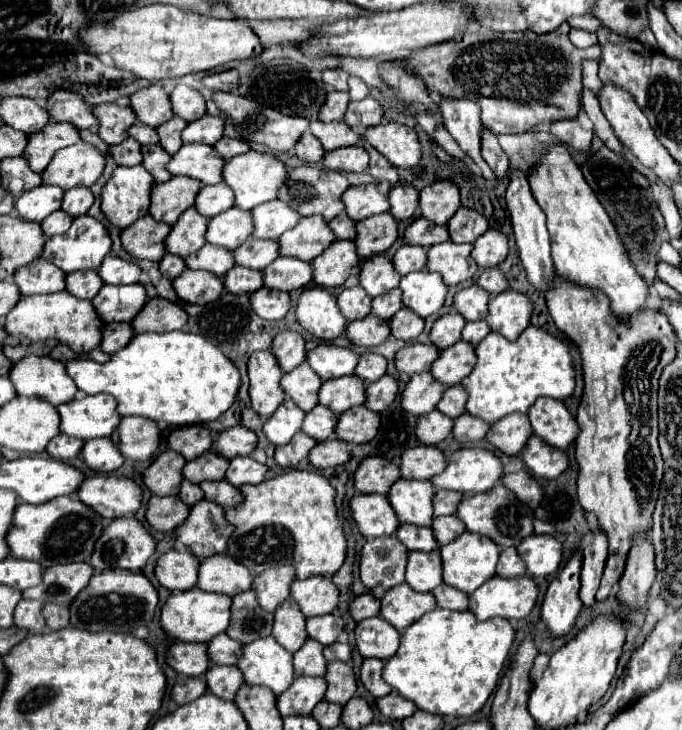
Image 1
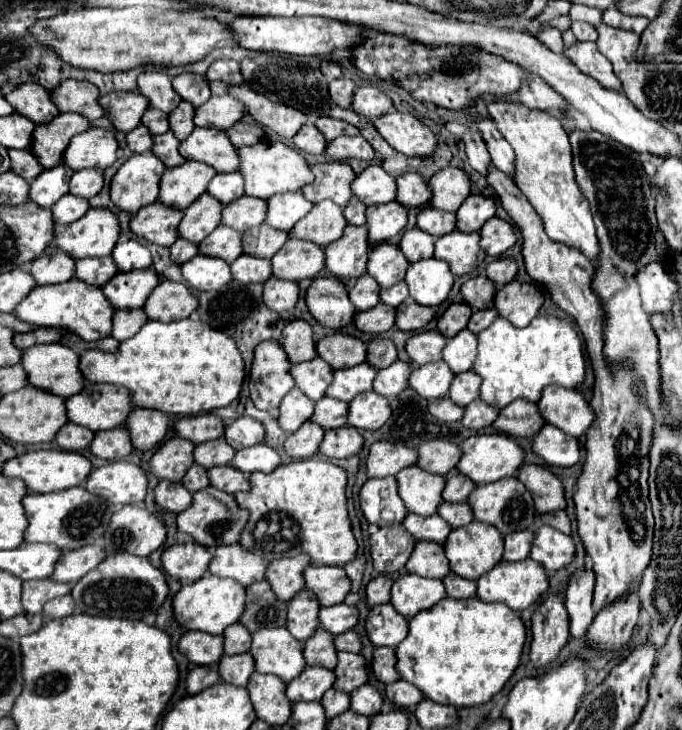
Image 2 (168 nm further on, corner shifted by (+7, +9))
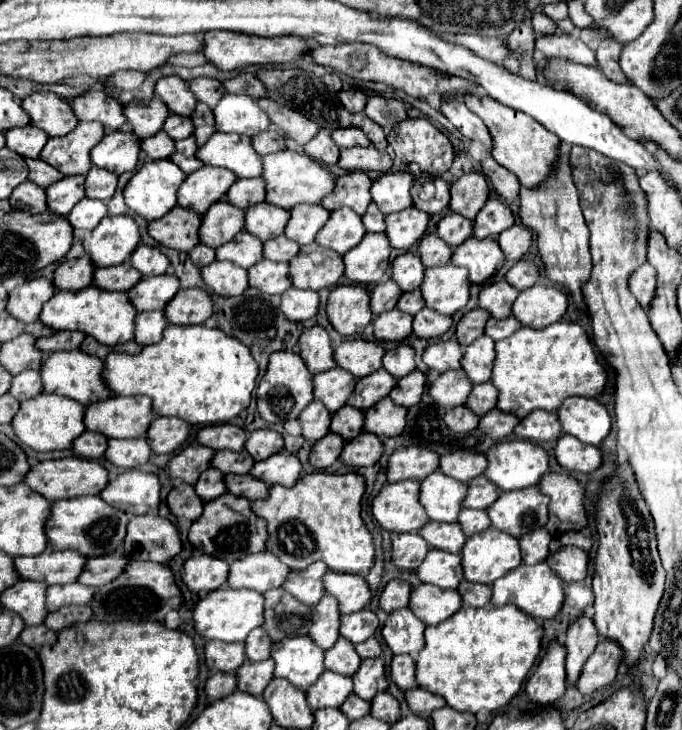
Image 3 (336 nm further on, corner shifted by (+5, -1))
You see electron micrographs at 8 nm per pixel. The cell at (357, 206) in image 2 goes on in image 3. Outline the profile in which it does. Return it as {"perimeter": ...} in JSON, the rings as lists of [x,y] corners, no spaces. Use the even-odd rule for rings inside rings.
{"perimeter":[[[371,204],[367,208],[367,214],[363,216],[363,224],[365,224],[367,232],[385,232],[385,214],[379,212],[379,208],[375,204]]]}

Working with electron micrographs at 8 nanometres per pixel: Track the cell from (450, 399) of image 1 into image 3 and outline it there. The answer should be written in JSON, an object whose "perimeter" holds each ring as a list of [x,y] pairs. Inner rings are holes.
{"perimeter":[[[491,382],[473,386],[469,400],[467,400],[467,406],[473,412],[477,412],[477,416],[483,416],[483,414],[487,414],[489,410],[495,408],[495,396],[499,396],[499,394],[495,392],[495,386]]]}

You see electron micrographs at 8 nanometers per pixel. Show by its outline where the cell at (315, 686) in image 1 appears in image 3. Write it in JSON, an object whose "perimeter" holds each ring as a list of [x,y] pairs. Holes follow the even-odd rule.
{"perimeter":[[[325,670],[321,674],[321,678],[317,680],[317,684],[313,684],[307,690],[307,702],[313,710],[319,708],[341,708],[343,700],[347,700],[347,696],[353,692],[353,680],[351,676],[343,676],[343,674],[335,674],[331,670]]]}

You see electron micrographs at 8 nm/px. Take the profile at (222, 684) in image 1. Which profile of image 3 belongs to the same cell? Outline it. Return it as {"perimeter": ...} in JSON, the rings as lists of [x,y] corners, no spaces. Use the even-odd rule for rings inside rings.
{"perimeter":[[[271,658],[263,660],[263,662],[247,662],[247,664],[243,664],[237,670],[239,690],[261,696],[263,688],[273,680],[273,670],[275,670],[275,662]]]}

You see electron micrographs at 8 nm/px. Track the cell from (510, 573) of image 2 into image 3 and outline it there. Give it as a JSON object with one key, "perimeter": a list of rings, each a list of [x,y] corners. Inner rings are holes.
{"perimeter":[[[547,560],[535,564],[535,566],[525,566],[521,564],[519,568],[507,572],[507,576],[495,580],[493,584],[493,598],[491,602],[495,606],[505,606],[505,604],[515,604],[519,606],[523,612],[527,612],[529,616],[535,616],[537,620],[549,620],[555,618],[557,612],[561,610],[565,600],[565,592],[563,592],[563,582],[559,580],[559,576],[549,568]]]}

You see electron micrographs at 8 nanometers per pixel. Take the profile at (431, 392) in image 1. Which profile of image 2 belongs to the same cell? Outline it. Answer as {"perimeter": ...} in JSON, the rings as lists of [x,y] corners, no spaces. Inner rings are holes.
{"perimeter":[[[429,362],[417,370],[411,372],[409,376],[409,386],[427,400],[443,398],[449,392],[449,384],[453,380],[453,372],[445,362]]]}

